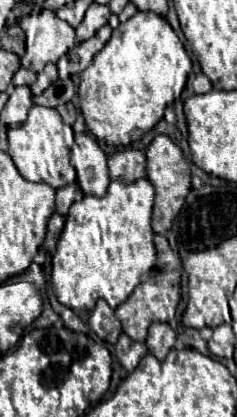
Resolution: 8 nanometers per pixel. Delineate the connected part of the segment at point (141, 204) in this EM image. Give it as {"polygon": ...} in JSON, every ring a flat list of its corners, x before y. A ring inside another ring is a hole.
{"polygon":[[147,178,135,180,131,184,113,180,109,184,107,196,103,196,103,206,71,206,63,232,57,240,51,272,51,284,61,304,73,310,93,310,95,302,103,298,111,308,117,308,129,298,137,284,149,278,149,272,155,266,155,246,151,230,151,208,154,199,155,190]]}

